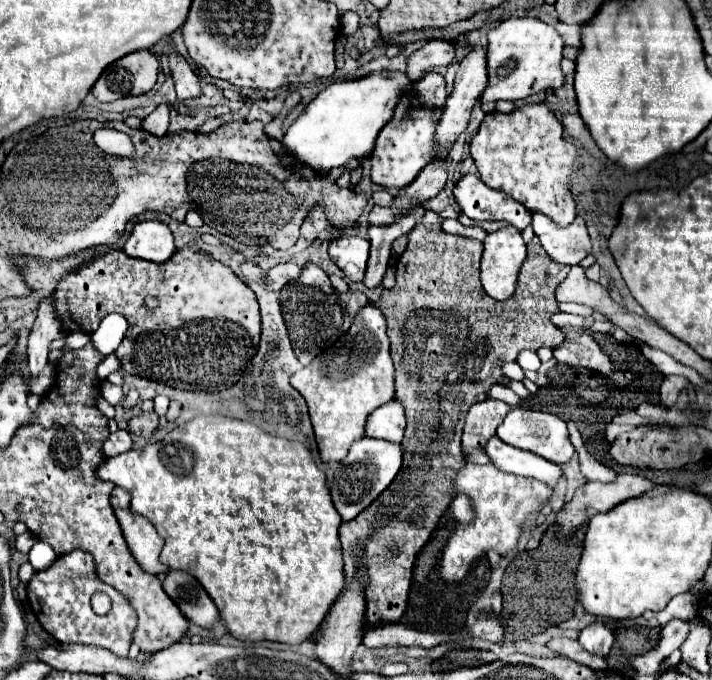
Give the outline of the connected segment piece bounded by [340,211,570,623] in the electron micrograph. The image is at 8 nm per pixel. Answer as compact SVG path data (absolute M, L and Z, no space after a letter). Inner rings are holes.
M434 211L424 213L412 233L408 233L406 251L400 255L396 265L396 285L392 289L384 289L380 301L374 303L388 323L392 361L396 367L396 399L406 407L408 427L402 439L404 469L400 469L392 485L368 509L358 513L352 521L344 521L340 527L346 579L352 579L352 573L360 567L366 567L370 575L370 583L366 587L366 619L370 623L394 623L406 609L416 555L430 539L430 533L436 529L444 511L450 507L456 473L466 465L460 437L470 405L484 401L484 391L502 377L502 365L516 361L516 355L522 349L538 351L544 345L554 349L564 341L562 329L550 321L550 315L558 311L554 299L556 285L566 279L570 267L556 265L556 261L544 253L540 241L534 237L528 245L528 257L518 273L514 295L508 301L496 301L486 295L480 285L482 243L444 233L440 227L442 221L444 219ZM420 501L428 503L424 521L410 525L408 513L412 513Z

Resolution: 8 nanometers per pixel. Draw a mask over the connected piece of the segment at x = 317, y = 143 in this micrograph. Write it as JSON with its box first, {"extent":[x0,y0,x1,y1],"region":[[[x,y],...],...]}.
{"extent":[282,71,412,173],"region":[[[378,71],[378,73],[370,73],[370,75],[364,75],[354,81],[336,81],[332,85],[328,85],[324,91],[320,91],[318,97],[306,107],[306,111],[290,125],[290,129],[286,131],[286,135],[282,139],[282,145],[290,153],[294,153],[302,163],[310,165],[318,173],[322,169],[340,167],[354,157],[360,159],[374,149],[376,137],[378,137],[380,129],[392,119],[394,109],[400,101],[400,95],[410,89],[412,89],[412,81],[406,77],[406,73],[400,73],[400,71]]]}

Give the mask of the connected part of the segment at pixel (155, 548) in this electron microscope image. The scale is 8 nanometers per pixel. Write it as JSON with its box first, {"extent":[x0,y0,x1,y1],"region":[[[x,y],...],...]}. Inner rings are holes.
{"extent":[114,509,168,573],"region":[[[114,509],[116,511],[116,517],[122,525],[122,531],[124,531],[124,537],[128,541],[128,547],[134,555],[134,559],[142,565],[142,569],[146,569],[148,573],[166,573],[168,569],[160,563],[160,551],[162,551],[162,545],[164,545],[164,539],[156,533],[154,525],[134,513],[132,509]]]}

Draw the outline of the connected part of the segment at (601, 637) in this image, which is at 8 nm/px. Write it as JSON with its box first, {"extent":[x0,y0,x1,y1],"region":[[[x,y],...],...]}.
{"extent":[578,621,614,657],"region":[[[594,621],[590,625],[586,625],[582,631],[580,631],[580,637],[578,637],[580,645],[592,653],[592,655],[600,655],[600,657],[606,657],[612,649],[612,643],[614,643],[614,633],[612,629],[608,629],[602,621]]]}

